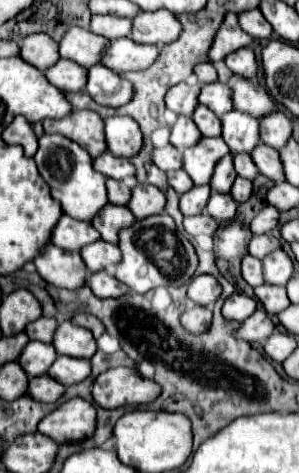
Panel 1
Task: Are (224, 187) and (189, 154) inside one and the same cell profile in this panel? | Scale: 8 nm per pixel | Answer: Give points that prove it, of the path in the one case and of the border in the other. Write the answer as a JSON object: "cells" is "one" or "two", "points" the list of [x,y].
{"cells":"two","points":[[209,185],[209,182],[212,180],[213,170],[215,170],[217,162],[220,162],[220,159],[222,157],[225,157],[228,153],[231,152]]}

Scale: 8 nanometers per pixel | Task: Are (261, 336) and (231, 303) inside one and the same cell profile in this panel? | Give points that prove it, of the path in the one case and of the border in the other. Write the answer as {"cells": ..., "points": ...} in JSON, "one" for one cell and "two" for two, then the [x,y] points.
{"cells":"two","points":[[238,325],[241,325],[244,321],[246,321],[246,319],[249,316],[252,316],[260,305]]}

